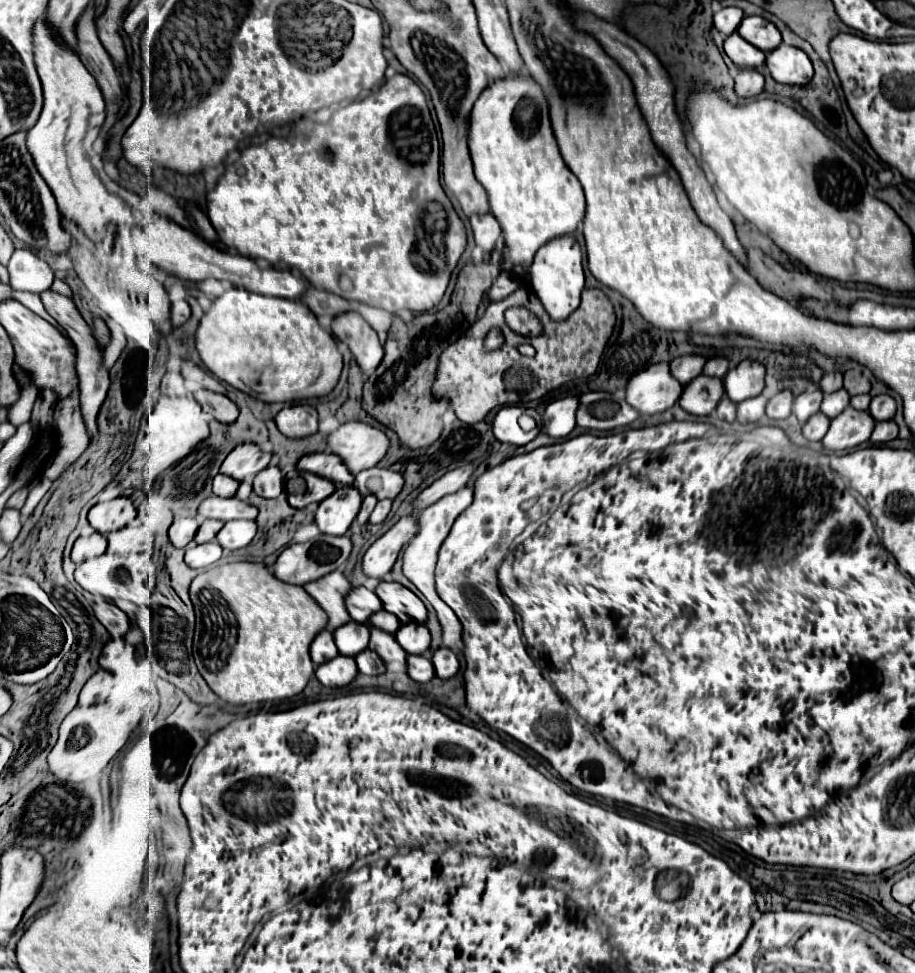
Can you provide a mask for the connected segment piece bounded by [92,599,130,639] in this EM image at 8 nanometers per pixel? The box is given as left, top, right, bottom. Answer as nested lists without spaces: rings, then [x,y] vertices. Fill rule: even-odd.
[[[98,599],[98,603],[94,603],[94,615],[98,617],[98,621],[108,629],[108,633],[116,639],[116,637],[124,637],[130,629],[128,625],[128,617],[124,611],[120,611],[114,603],[108,603],[104,599]]]

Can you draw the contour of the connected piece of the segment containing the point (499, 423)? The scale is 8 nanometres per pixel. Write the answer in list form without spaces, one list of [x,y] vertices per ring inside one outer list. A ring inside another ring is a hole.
[[[502,407],[492,423],[492,433],[500,443],[510,443],[510,445],[526,445],[540,433],[540,415],[536,415],[532,409],[522,409],[522,407]],[[520,415],[532,415],[538,421],[538,427],[532,431],[522,431],[518,425]]]

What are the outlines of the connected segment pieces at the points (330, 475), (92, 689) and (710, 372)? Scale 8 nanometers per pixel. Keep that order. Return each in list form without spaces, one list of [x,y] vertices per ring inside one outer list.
[[[312,453],[300,459],[298,469],[320,475],[336,485],[354,485],[354,477],[350,475],[350,471],[346,469],[346,465],[342,463],[342,459],[338,459],[332,453]]]
[[[98,671],[90,677],[90,681],[84,685],[78,705],[96,705],[100,701],[106,701],[108,693],[110,693],[110,683],[112,683],[112,675],[106,671]]]
[[[716,357],[716,359],[710,359],[710,361],[706,361],[706,365],[704,365],[704,375],[708,375],[708,377],[718,377],[718,379],[722,379],[724,375],[726,375],[726,371],[728,371],[728,359],[722,359],[722,357]]]

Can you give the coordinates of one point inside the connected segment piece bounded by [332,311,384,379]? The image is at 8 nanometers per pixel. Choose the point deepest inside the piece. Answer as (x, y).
(351, 328)

